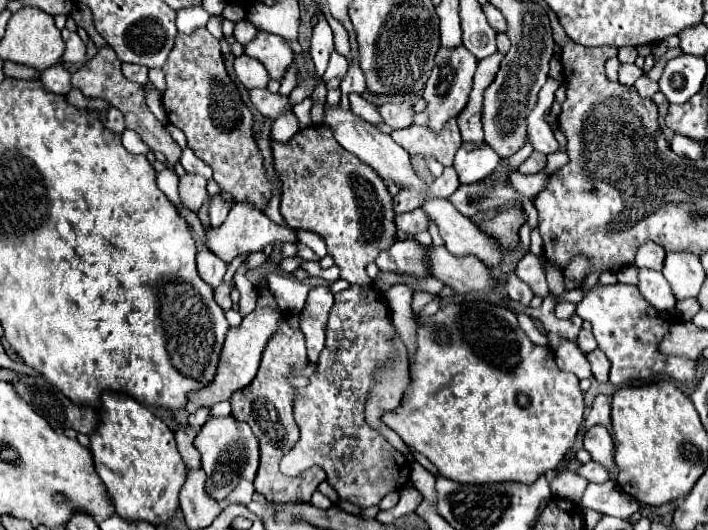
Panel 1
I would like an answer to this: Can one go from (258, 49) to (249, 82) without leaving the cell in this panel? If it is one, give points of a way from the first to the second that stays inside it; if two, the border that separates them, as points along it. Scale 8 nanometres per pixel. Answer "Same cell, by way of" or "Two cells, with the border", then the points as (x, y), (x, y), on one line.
Two cells, with the border (244, 54), (248, 55), (249, 57), (252, 57), (253, 59), (256, 59), (257, 61), (260, 61), (265, 66), (265, 69), (269, 74), (270, 80)

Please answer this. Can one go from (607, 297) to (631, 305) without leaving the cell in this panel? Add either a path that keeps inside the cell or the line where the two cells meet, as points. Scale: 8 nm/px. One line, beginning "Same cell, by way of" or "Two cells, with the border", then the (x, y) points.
Same cell, by way of (619, 302)

